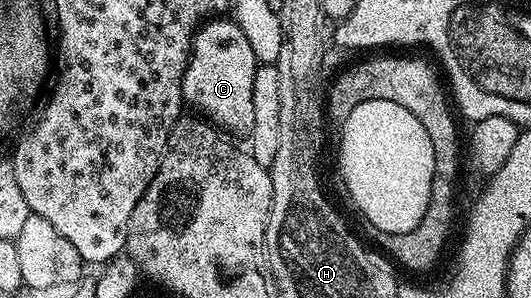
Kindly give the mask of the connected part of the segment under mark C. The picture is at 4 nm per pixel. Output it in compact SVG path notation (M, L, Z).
M217 16L196 31L196 37L192 39L192 52L188 55L188 67L184 73L184 101L197 110L193 110L197 115L203 116L221 131L229 135L248 136L254 128L254 72L258 63L246 36L242 36L242 28L238 28L235 20L228 19L227 22L226 19L227 17Z

